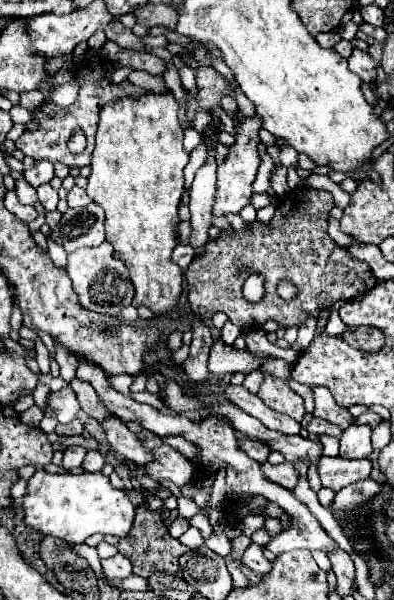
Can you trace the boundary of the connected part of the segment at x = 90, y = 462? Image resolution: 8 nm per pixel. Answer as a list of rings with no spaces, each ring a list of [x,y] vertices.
[[[89,449],[85,455],[85,461],[83,461],[83,469],[85,471],[101,471],[103,465],[105,465],[105,457],[101,455],[101,451]]]

